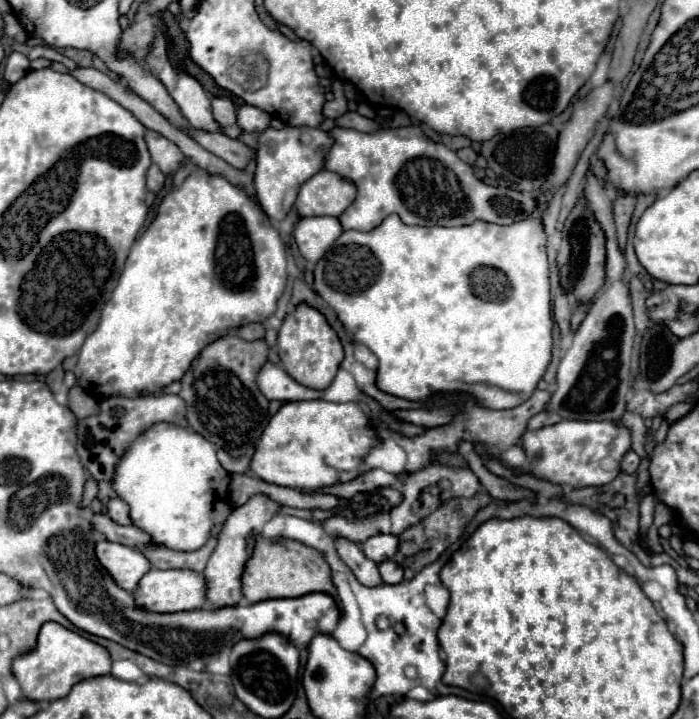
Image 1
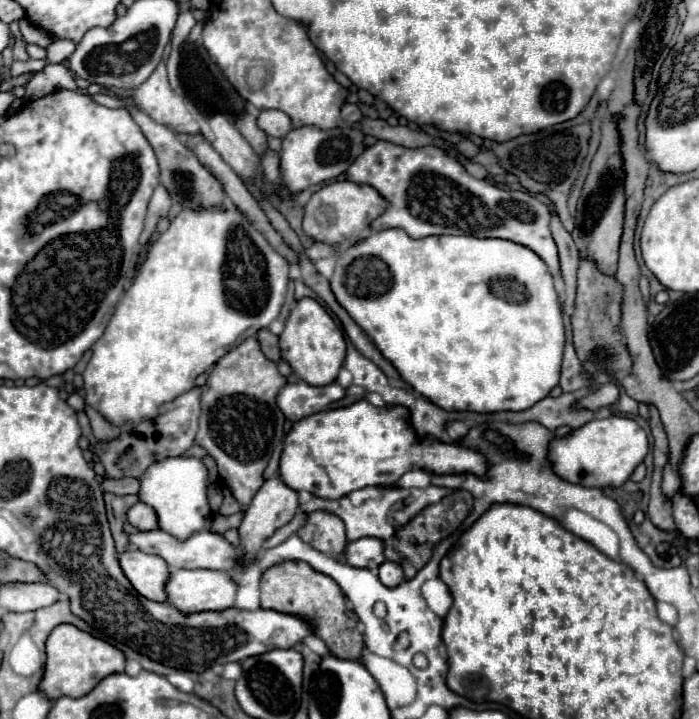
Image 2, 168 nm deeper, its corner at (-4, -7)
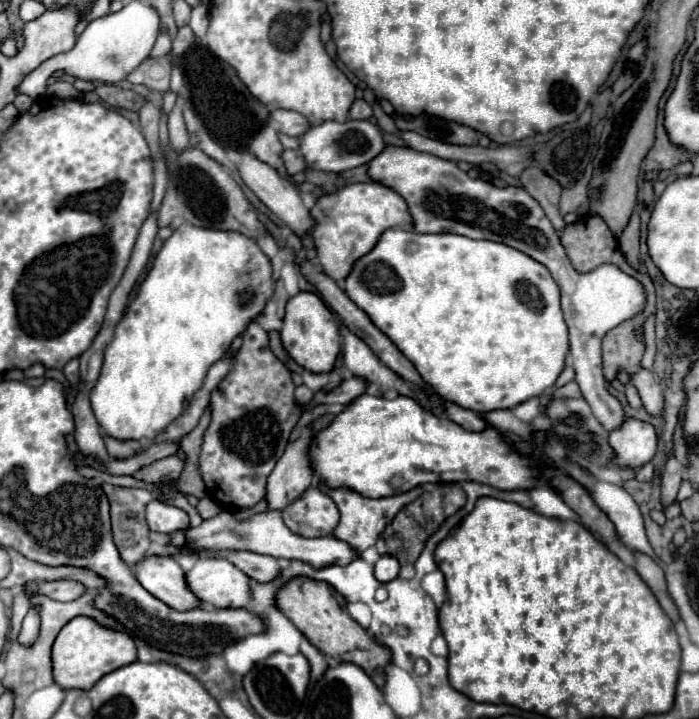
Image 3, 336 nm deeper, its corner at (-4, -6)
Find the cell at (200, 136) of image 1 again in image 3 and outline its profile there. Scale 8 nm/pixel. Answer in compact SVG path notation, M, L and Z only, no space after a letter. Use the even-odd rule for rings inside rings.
M283 151L281 157L283 157L283 165L287 169L287 175L295 175L295 173L305 171L303 157L299 157L299 151Z

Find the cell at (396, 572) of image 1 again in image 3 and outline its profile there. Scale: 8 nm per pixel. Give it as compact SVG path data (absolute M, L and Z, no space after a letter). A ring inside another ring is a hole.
M381 555L379 561L375 563L375 577L379 581L387 583L387 581L393 581L399 575L399 569L401 569L401 565L399 565L399 561L395 557Z

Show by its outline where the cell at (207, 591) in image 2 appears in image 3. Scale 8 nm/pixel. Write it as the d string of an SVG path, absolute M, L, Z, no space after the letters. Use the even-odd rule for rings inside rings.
M197 559L195 567L185 573L187 587L203 605L239 609L249 603L249 577L227 559Z

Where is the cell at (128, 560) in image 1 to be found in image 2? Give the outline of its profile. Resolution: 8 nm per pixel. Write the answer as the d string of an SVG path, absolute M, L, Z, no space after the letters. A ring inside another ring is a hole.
M127 550L119 554L119 562L125 576L141 596L153 602L167 602L165 584L169 578L169 566L163 558L143 554L141 550Z

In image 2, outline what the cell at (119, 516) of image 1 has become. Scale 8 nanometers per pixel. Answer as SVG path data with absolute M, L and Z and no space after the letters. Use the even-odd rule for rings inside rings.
M137 502L129 514L127 514L127 520L131 526L135 526L137 530L155 530L159 524L157 524L157 514L155 510L151 510L151 506L143 504L143 502Z

